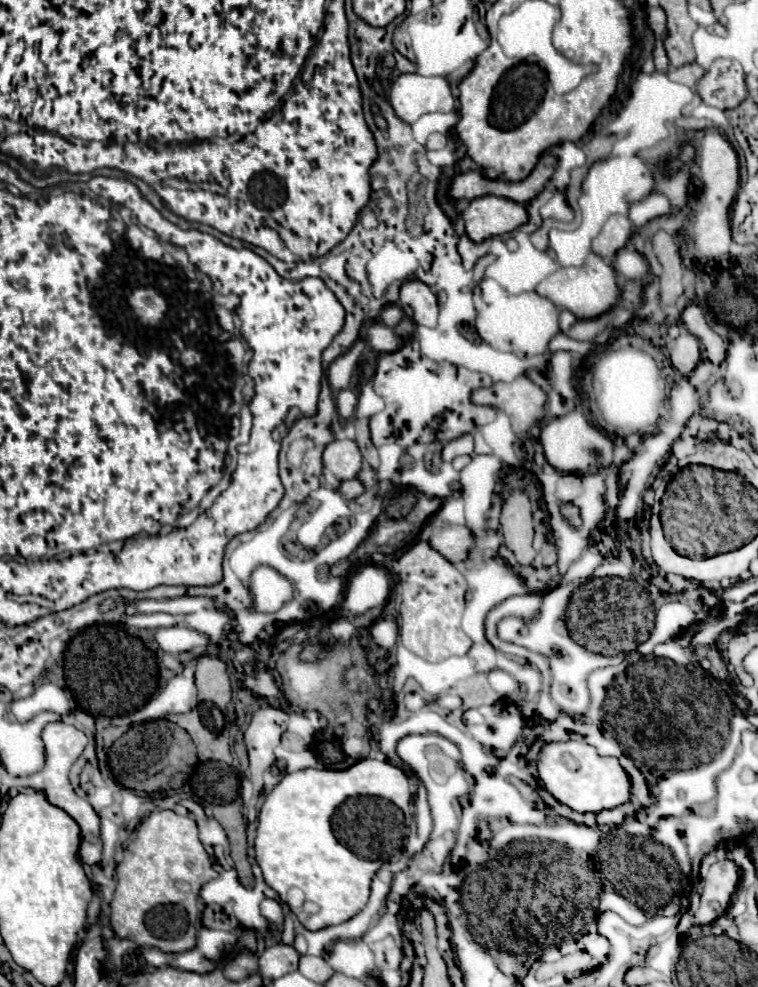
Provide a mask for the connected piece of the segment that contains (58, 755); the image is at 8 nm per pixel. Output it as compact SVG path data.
M49 723L43 729L43 743L45 743L45 755L47 755L47 763L45 767L29 777L29 789L33 791L43 791L47 795L47 801L55 807L61 807L67 815L71 815L77 825L81 827L81 847L79 847L79 855L81 861L85 865L97 865L101 861L101 837L99 837L99 817L95 813L95 809L81 797L77 797L77 793L73 791L71 783L69 783L69 771L71 765L77 761L77 757L83 753L85 745L87 745L87 737L83 731L79 731L73 725L67 723Z

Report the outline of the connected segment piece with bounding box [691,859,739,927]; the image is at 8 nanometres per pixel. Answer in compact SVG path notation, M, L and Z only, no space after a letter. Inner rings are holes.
M723 861L711 865L707 877L705 877L705 887L701 893L701 905L693 913L691 923L693 927L703 927L713 923L717 917L721 917L739 885L739 871L733 865L733 861Z

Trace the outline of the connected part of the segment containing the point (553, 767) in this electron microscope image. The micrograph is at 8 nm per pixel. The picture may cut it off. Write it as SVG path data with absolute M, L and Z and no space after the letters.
M565 741L565 743L547 743L541 753L539 753L539 761L537 761L537 769L539 769L539 777L543 781L543 787L563 805L571 807L573 811L579 813L599 813L601 809L613 809L619 807L623 803L629 801L629 775L623 771L623 767L619 765L617 757L601 757L595 747L587 745L587 743L579 743L579 741Z

